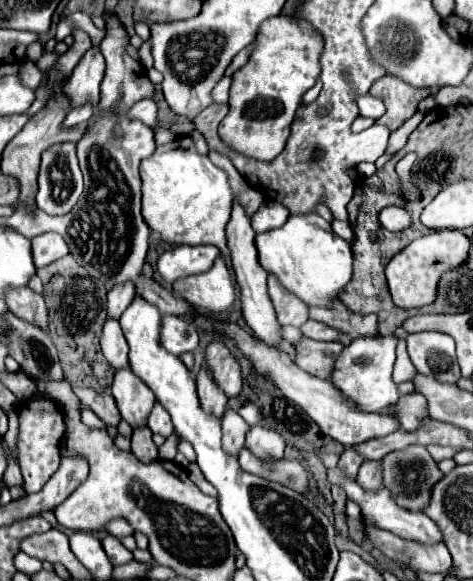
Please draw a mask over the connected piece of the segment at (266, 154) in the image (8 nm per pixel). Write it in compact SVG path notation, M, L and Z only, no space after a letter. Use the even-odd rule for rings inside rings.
M272 16L268 20L264 20L258 28L256 34L256 42L254 42L254 50L248 58L248 62L236 70L232 74L232 86L230 86L230 112L226 114L226 118L220 124L220 138L236 152L248 156L248 158L256 158L256 160L264 160L270 162L274 160L288 142L290 136L290 124L294 120L294 112L302 102L302 96L306 90L310 90L318 76L320 76L320 54L324 48L324 40L322 34L308 22L302 18L294 18L294 16Z

